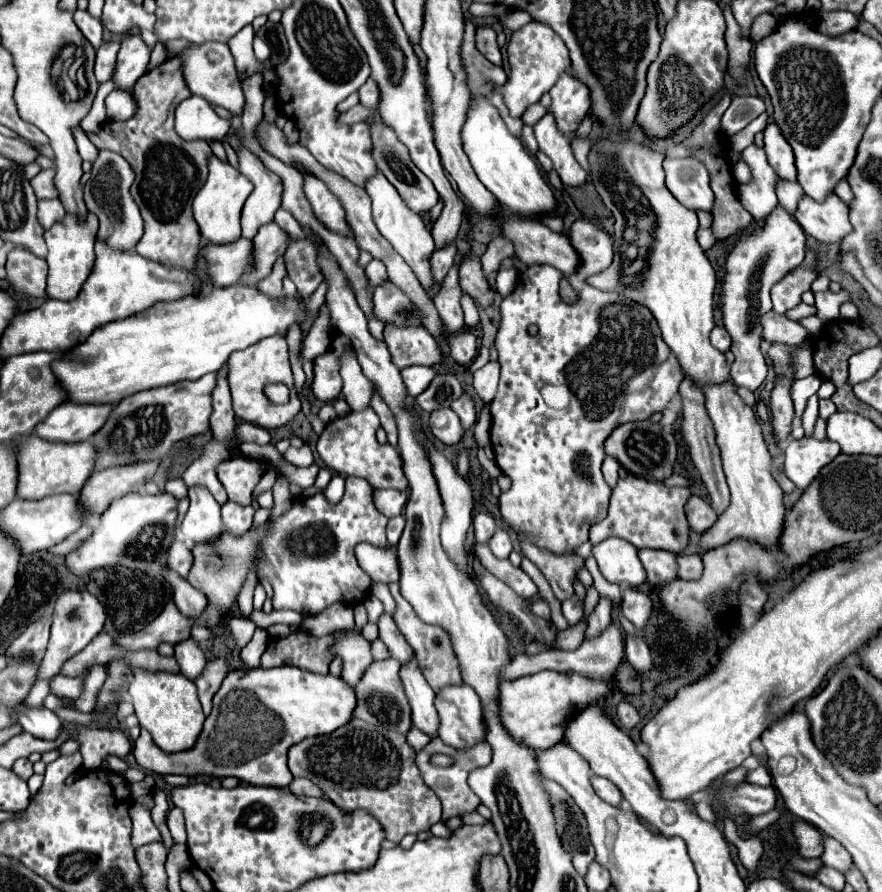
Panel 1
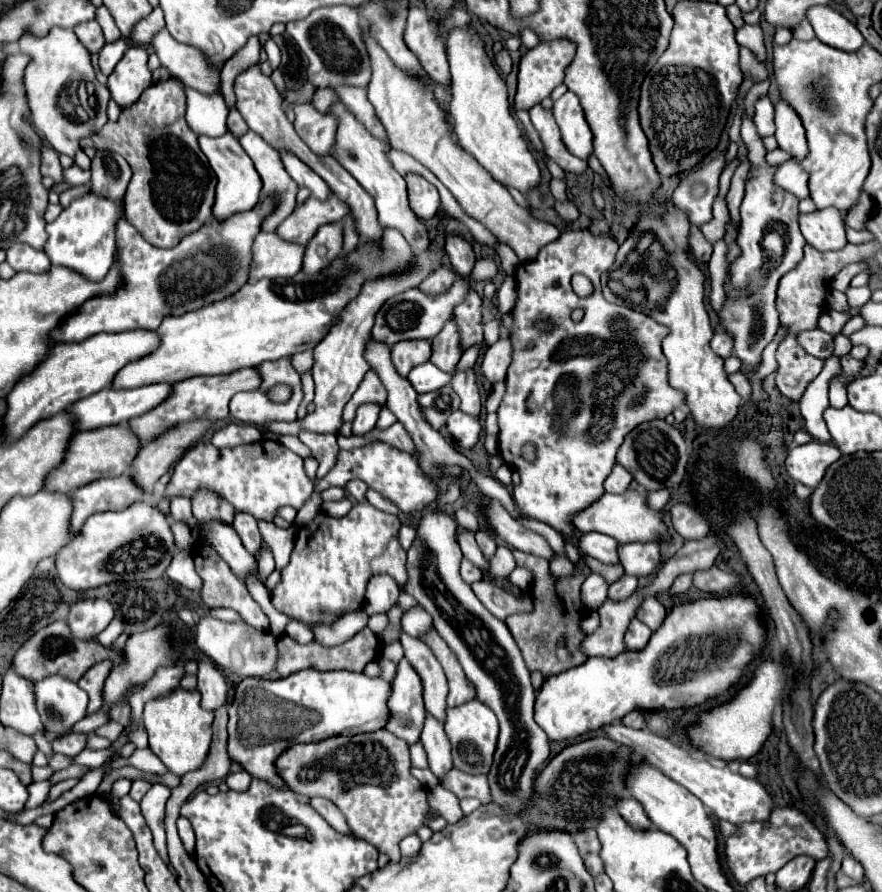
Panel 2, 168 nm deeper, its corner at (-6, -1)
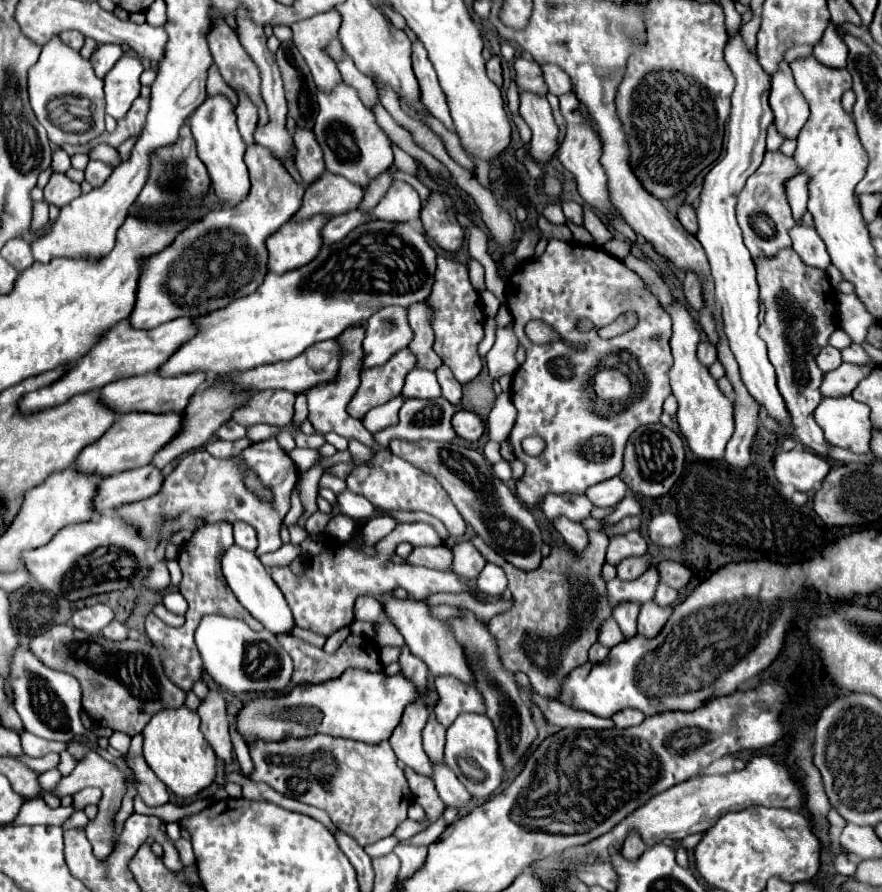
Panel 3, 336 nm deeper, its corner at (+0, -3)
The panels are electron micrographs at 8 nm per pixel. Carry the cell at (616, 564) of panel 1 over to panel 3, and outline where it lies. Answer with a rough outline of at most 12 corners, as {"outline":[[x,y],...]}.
{"outline":[[560,516],[554,530],[574,550],[586,548],[588,536],[582,524]]}

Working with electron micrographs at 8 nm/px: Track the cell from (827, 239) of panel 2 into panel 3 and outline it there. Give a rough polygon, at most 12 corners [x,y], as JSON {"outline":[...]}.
{"outline":[[794,226],[792,248],[804,264],[830,266],[826,246],[814,228]]}

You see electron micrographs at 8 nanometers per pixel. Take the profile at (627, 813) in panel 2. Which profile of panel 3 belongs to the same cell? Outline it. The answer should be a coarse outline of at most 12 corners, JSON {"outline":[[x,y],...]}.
{"outline":[[630,834],[622,846],[626,860],[644,854],[646,844],[638,834]]}

